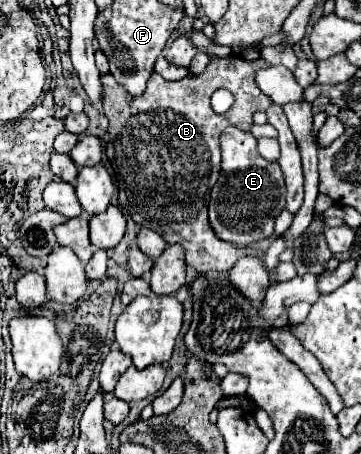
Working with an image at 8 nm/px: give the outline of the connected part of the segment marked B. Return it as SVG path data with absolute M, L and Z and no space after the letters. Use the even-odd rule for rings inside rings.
M208 53L210 63L204 73L200 75L186 75L180 81L166 81L158 73L152 73L148 87L144 95L140 97L112 97L112 75L102 75L102 107L110 121L108 129L108 143L106 143L106 155L110 159L110 165L114 169L116 181L118 181L118 193L120 193L120 207L126 215L134 219L134 223L148 227L164 237L168 245L182 245L186 253L186 265L196 269L198 273L206 271L230 271L232 265L246 255L246 249L240 249L232 243L224 243L218 239L208 223L208 191L214 187L218 173L220 173L220 133L228 125L233 125L243 131L250 131L252 127L252 115L256 111L266 111L273 101L260 91L254 77L256 71L268 69L270 63L260 57L256 61L246 61L238 55L230 57L218 57L214 53ZM216 89L228 89L234 95L234 103L230 111L218 115L210 107L210 97Z

